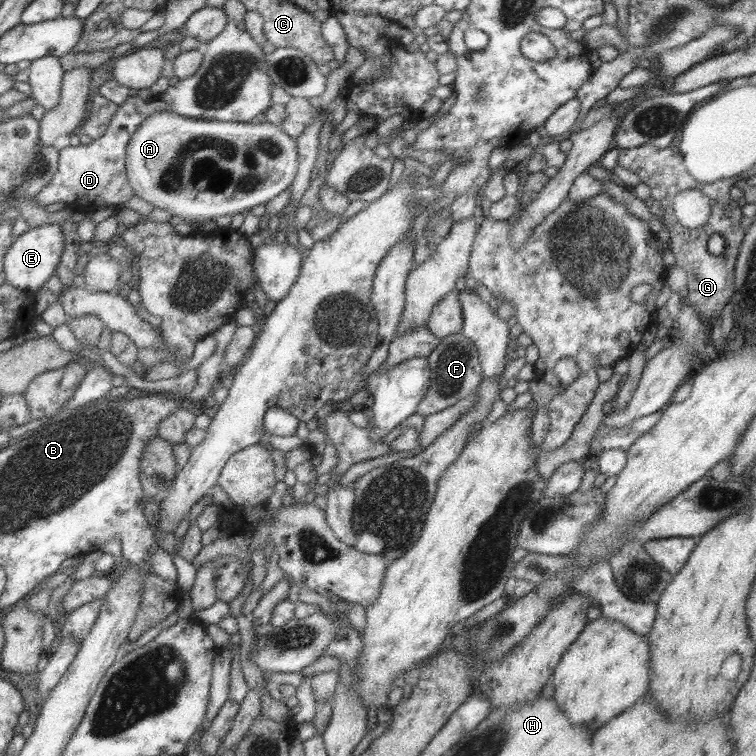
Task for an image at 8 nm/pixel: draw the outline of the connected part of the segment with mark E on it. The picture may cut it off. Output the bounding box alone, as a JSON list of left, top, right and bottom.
[3,224,63,291]

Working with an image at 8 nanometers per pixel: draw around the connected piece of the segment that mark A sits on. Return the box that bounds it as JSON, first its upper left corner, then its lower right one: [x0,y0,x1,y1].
[126,110,297,224]

